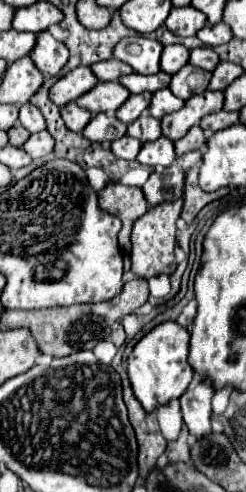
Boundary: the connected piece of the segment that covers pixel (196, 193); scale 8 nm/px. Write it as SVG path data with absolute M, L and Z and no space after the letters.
M194 166L186 176L186 188L184 188L184 208L182 208L182 220L186 224L192 224L196 214L210 204L212 200L218 200L228 194L228 188L216 190L216 192L204 192L198 186L198 166Z

